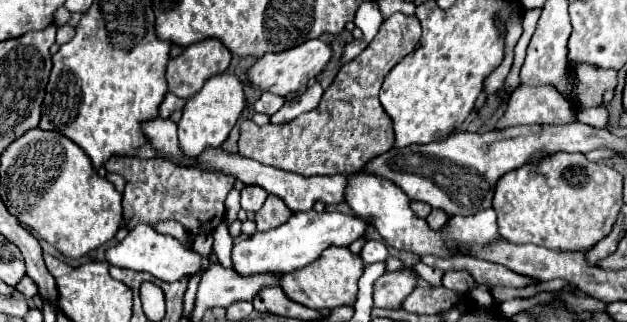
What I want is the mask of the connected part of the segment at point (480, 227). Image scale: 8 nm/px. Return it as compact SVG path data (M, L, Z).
M367 170L355 172L347 176L347 186L345 186L345 202L349 204L349 208L363 216L363 218L371 218L373 226L379 230L379 234L383 236L383 240L397 248L397 250L409 250L415 252L419 256L425 254L435 254L435 256L455 256L455 248L461 244L489 244L493 240L499 238L497 232L497 214L493 212L493 208L481 210L473 216L459 216L459 218L451 218L443 230L431 230L427 226L427 222L423 218L417 218L413 214L413 210L409 208L409 198L405 196L405 192L385 180L385 178L375 178L375 174L367 174Z

